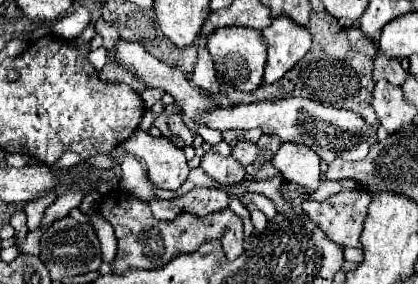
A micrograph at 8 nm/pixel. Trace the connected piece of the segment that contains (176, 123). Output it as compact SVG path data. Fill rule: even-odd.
M171 114L171 116L167 118L167 124L169 124L169 130L171 130L175 136L179 136L187 146L191 146L191 142L193 142L193 132L185 126L185 122L181 120L181 116Z

